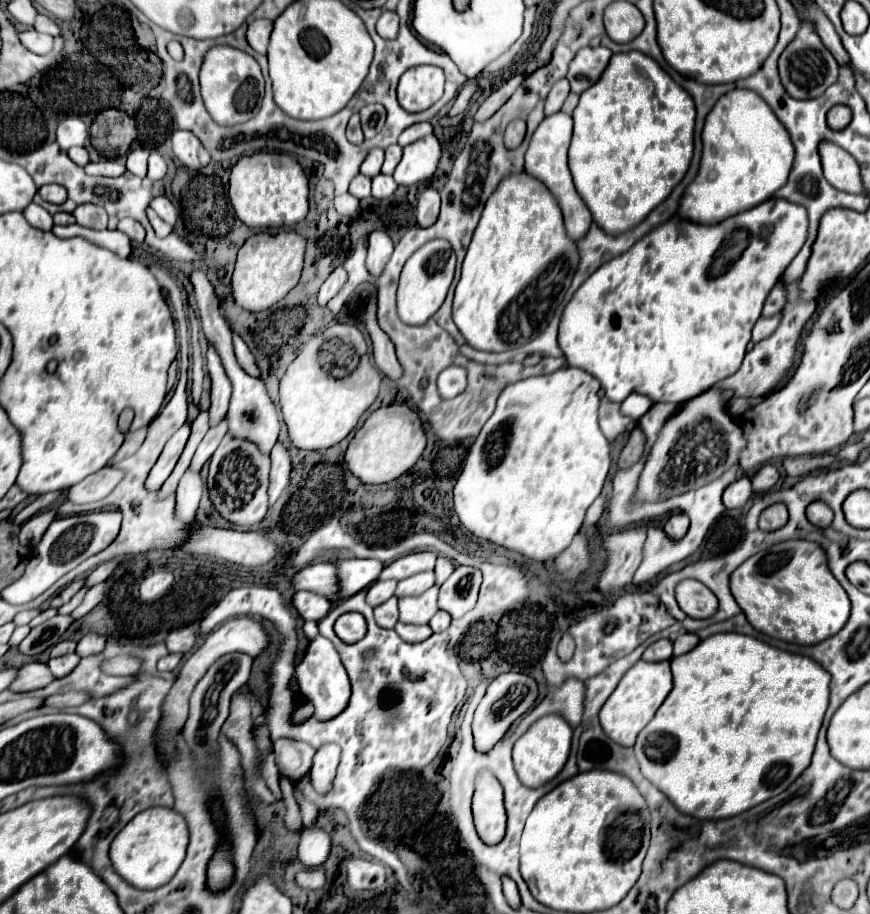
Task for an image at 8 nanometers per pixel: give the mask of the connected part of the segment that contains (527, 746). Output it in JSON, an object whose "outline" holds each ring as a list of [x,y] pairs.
{"outline":[[[547,714],[537,722],[533,722],[531,728],[515,742],[515,748],[513,748],[513,764],[521,782],[529,788],[537,788],[549,782],[551,778],[555,778],[567,762],[571,736],[573,736],[573,728],[569,726],[569,722],[565,722],[561,714]]]}

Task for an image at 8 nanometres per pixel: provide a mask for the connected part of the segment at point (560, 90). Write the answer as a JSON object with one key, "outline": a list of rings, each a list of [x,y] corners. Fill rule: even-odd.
{"outline":[[[563,78],[551,88],[551,92],[549,92],[547,100],[545,100],[545,114],[551,116],[551,114],[559,112],[565,98],[567,98],[567,94],[569,94],[569,82],[567,82],[567,78]]]}

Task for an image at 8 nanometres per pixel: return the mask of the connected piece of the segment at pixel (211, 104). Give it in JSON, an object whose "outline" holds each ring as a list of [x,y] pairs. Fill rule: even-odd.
{"outline":[[[213,46],[201,66],[201,96],[205,100],[205,108],[213,116],[215,122],[223,126],[235,126],[251,120],[263,102],[265,94],[265,78],[261,68],[253,56],[233,46]]]}

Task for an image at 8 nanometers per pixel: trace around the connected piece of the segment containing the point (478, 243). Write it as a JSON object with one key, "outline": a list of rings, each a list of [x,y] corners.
{"outline":[[[525,170],[509,174],[505,176],[505,180],[499,182],[497,190],[485,204],[481,222],[477,224],[477,230],[469,244],[461,280],[455,290],[453,320],[465,340],[477,350],[503,352],[519,348],[547,326],[551,312],[555,310],[555,306],[561,304],[565,292],[571,286],[577,264],[577,244],[567,236],[561,206],[551,190],[539,178],[527,174]]]}

